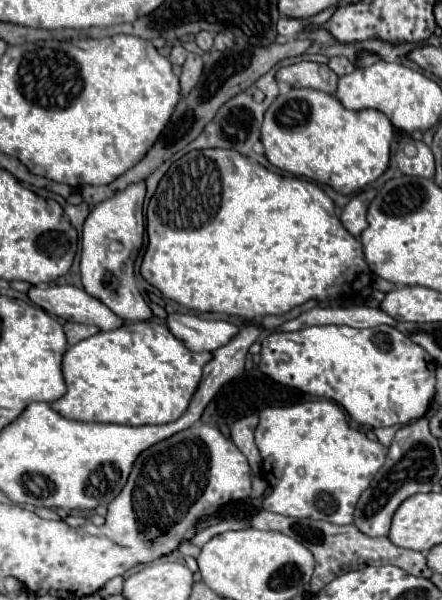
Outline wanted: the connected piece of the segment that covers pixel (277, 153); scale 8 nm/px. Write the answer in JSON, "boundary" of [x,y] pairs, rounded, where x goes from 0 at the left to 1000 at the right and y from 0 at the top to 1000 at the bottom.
{"boundary":[[[672,145],[613,172],[590,212],[590,238],[613,275],[744,308],[771,325],[799,325],[871,288],[889,225],[894,215],[862,185],[790,185],[744,155]]]}

